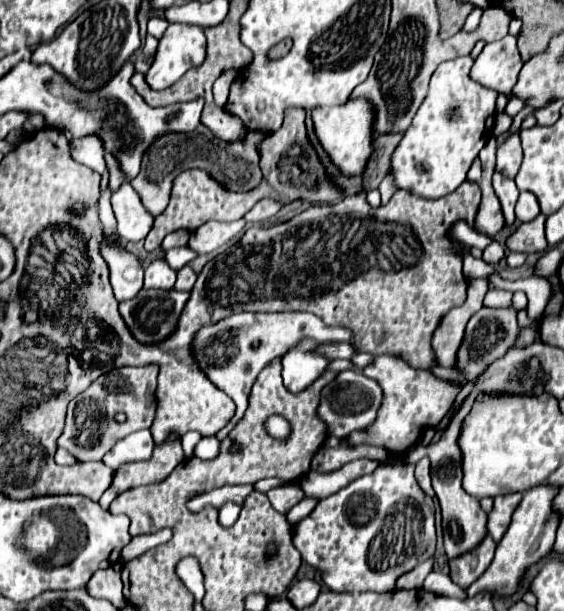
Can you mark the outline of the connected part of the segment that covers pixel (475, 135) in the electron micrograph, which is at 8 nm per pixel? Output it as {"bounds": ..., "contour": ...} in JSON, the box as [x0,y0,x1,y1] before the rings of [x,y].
{"bounds":[392,56,498,198],"contour":[[[462,56],[442,62],[432,74],[424,102],[392,154],[392,174],[398,188],[424,198],[442,198],[466,180],[470,164],[492,136],[498,98],[496,90],[488,90],[470,78],[472,64],[470,56]]]}

